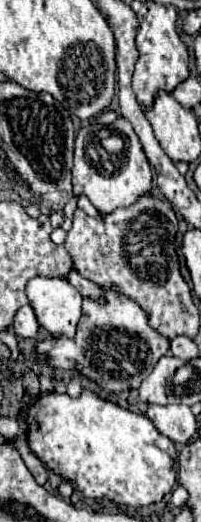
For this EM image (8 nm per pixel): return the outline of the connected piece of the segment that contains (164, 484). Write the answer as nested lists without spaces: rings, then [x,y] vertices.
[[[84,390],[80,398],[70,398],[68,394],[44,394],[44,396],[38,396],[38,400],[34,404],[28,404],[28,406],[22,406],[22,412],[24,412],[24,418],[26,418],[26,424],[28,424],[28,442],[30,442],[30,448],[36,452],[36,456],[58,476],[62,476],[64,480],[72,480],[78,490],[86,496],[86,498],[92,498],[92,500],[112,500],[116,504],[124,504],[124,506],[148,506],[148,504],[154,504],[154,502],[160,502],[166,494],[172,492],[174,484],[176,484],[176,446],[170,438],[162,436],[150,418],[146,418],[144,414],[134,414],[134,412],[128,412],[112,402],[106,402],[106,400],[100,400],[96,394]]]

